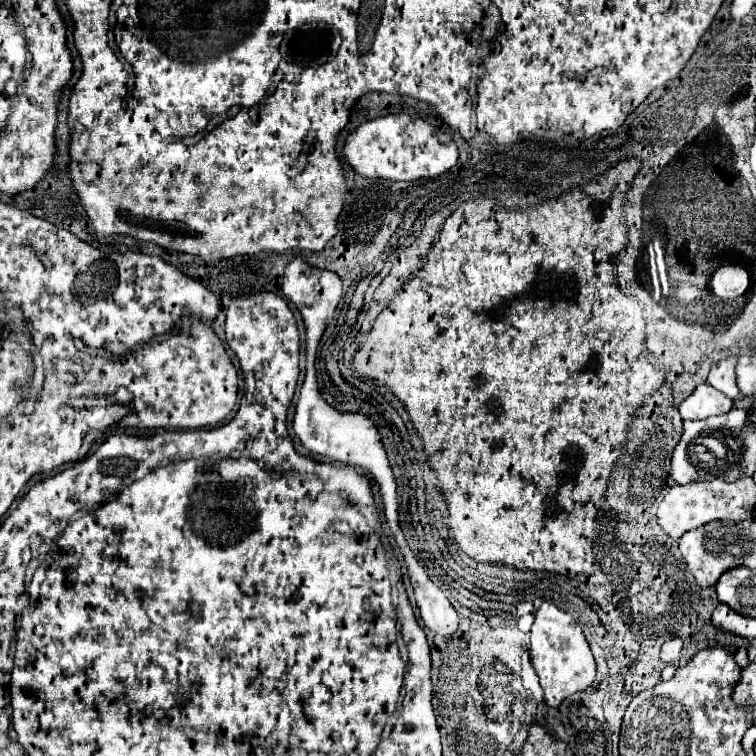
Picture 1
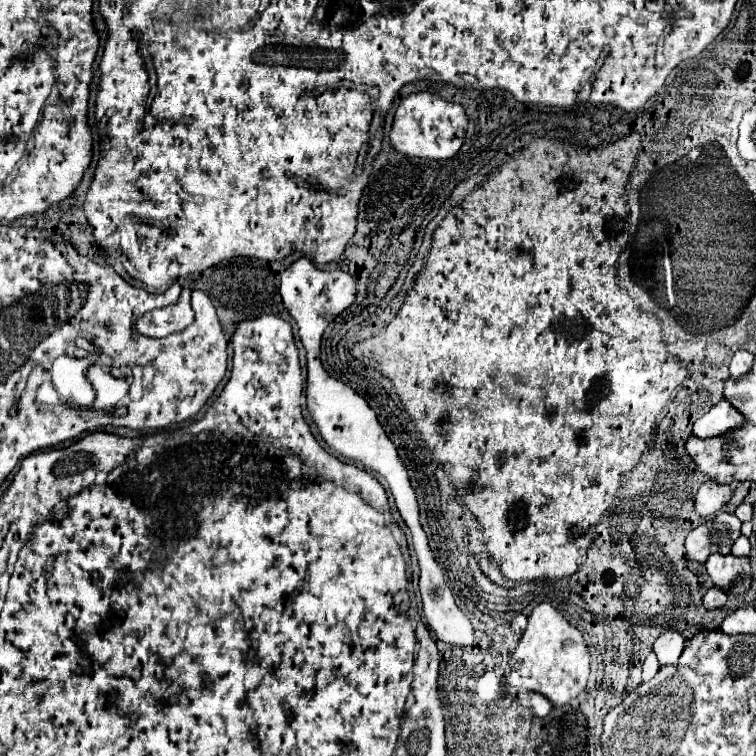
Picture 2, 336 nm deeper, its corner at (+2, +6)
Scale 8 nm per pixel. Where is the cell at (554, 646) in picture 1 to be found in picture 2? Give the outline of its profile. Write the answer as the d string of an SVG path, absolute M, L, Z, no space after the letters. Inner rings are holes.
M538 604L528 616L528 628L510 658L510 686L516 690L538 692L554 706L564 706L586 688L588 674L590 654L580 630L550 604Z

